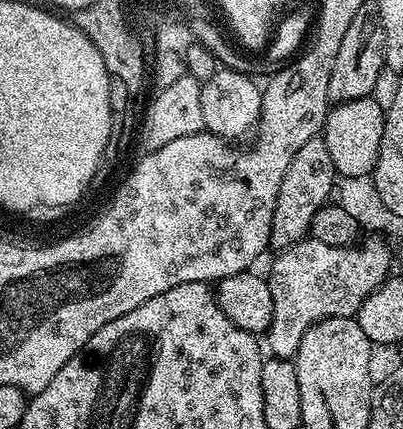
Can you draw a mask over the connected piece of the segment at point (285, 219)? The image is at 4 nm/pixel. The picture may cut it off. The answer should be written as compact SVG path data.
M322 137L301 144L301 149L289 160L289 168L285 168L285 176L281 180L281 192L277 192L277 208L273 208L273 224L271 225L272 251L287 250L293 244L302 242L308 237L313 216L322 206L328 205L331 189L337 183L337 175L333 168L333 160L329 157L329 148L325 148Z

